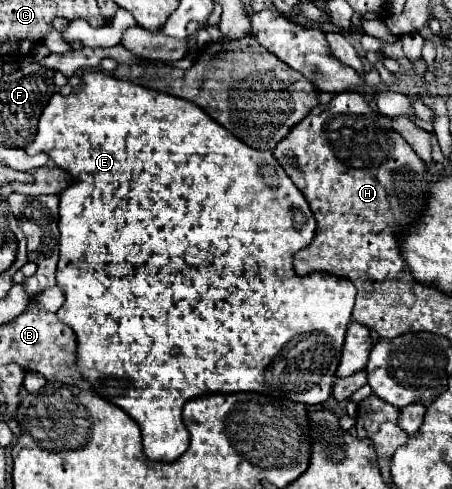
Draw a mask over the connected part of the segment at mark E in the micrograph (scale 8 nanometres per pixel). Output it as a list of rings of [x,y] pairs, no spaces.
[[[88,71],[80,77],[80,85],[78,87],[72,87],[70,95],[60,95],[60,93],[54,93],[48,101],[48,105],[44,107],[40,119],[38,119],[38,131],[36,131],[36,137],[34,141],[26,147],[26,153],[28,155],[36,155],[36,153],[46,153],[50,155],[50,159],[64,171],[68,171],[74,181],[72,181],[72,187],[64,189],[59,194],[59,219],[58,228],[60,232],[59,239],[59,261],[58,261],[58,273],[56,273],[56,281],[58,285],[64,289],[66,293],[66,301],[64,305],[58,309],[58,317],[62,323],[70,325],[76,333],[76,339],[78,339],[78,367],[84,375],[84,379],[94,387],[94,391],[118,405],[120,409],[124,409],[138,425],[140,425],[140,431],[142,431],[142,443],[144,443],[144,453],[150,461],[160,461],[160,463],[172,463],[176,461],[182,453],[186,453],[188,445],[190,445],[190,433],[186,431],[184,423],[182,423],[182,407],[186,401],[194,399],[194,397],[202,397],[202,395],[210,395],[210,393],[240,393],[240,391],[260,391],[260,393],[266,393],[266,395],[276,395],[276,397],[286,397],[290,401],[300,401],[300,403],[306,403],[306,405],[318,405],[318,403],[324,403],[330,395],[332,395],[332,385],[334,385],[334,379],[336,379],[336,367],[338,367],[338,361],[340,361],[340,355],[342,355],[342,345],[344,345],[344,335],[346,335],[346,327],[350,323],[350,315],[352,315],[352,307],[354,307],[354,299],[356,299],[356,287],[352,281],[348,279],[342,279],[342,277],[334,277],[334,275],[328,275],[328,273],[312,273],[308,277],[300,277],[294,273],[294,267],[292,267],[292,255],[300,249],[304,249],[312,239],[314,239],[314,233],[316,233],[316,221],[314,221],[314,215],[308,207],[308,201],[304,199],[304,195],[300,193],[300,189],[292,183],[292,179],[286,175],[286,171],[280,167],[280,163],[276,161],[276,157],[270,153],[270,151],[258,151],[258,149],[252,149],[248,147],[246,143],[242,143],[240,139],[236,139],[232,133],[228,133],[222,125],[216,125],[216,121],[212,121],[200,107],[196,107],[194,103],[186,103],[186,99],[178,99],[178,97],[172,97],[168,93],[160,93],[160,91],[154,91],[154,89],[146,89],[146,87],[140,87],[140,85],[134,85],[130,81],[120,81],[108,73],[100,73],[100,71]]]

